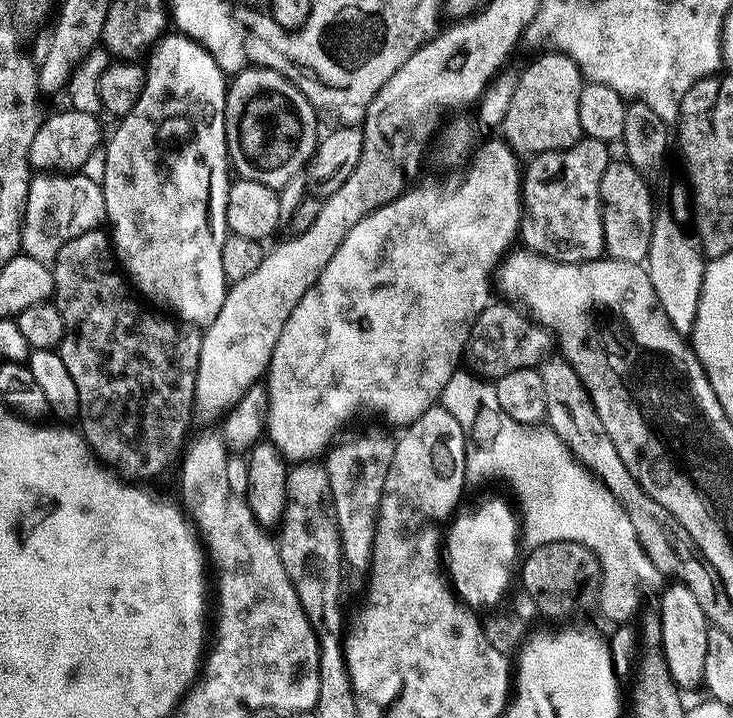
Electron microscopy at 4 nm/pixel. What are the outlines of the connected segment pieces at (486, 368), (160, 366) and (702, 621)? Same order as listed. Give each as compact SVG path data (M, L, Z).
M489 302L480 317L472 323L471 367L484 378L495 378L515 368L536 368L548 352L549 333L529 319L519 307L503 303Z
M104 230L70 238L70 242L58 250L51 265L54 303L64 323L64 337L58 353L74 380L80 403L78 424L88 447L96 453L97 460L125 481L148 482L144 480L158 475L177 453L177 456L181 453L185 445L184 431L194 421L202 332L197 325L169 318L141 303L129 281L117 268L118 261L109 233Z
M672 582L660 596L660 646L666 658L666 666L670 670L672 680L677 688L700 688L704 683L706 670L706 642L708 641L708 619L702 614L694 594L686 590L686 586Z

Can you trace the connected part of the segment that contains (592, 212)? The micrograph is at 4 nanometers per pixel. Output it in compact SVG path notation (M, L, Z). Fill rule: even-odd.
M581 138L569 148L539 152L527 161L522 172L522 212L550 247L584 248L586 260L605 255L600 183L610 162L608 148L605 141Z

